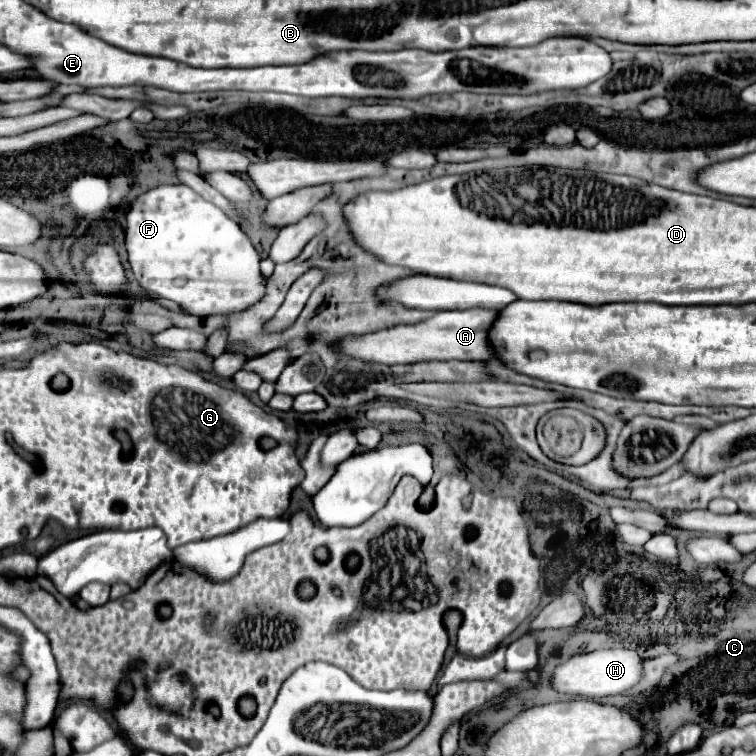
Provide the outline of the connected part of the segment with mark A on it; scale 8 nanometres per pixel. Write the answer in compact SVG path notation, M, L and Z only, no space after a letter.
M482 308L450 310L437 312L432 318L418 322L414 326L394 326L366 336L344 338L340 350L348 356L356 356L368 362L382 362L382 364L410 364L420 360L480 360L482 356L490 356L484 362L496 364L502 370L510 370L496 360L498 354L488 338L488 332L494 320L498 318L498 310L482 310Z

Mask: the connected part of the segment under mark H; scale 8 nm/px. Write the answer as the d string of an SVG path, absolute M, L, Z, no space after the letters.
M612 648L612 650L594 650L588 654L572 656L568 662L556 668L552 684L558 692L564 694L584 696L584 698L604 698L630 690L642 678L644 678L644 658L632 648Z

